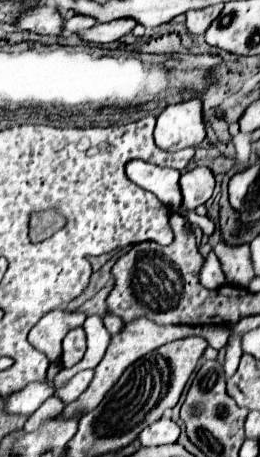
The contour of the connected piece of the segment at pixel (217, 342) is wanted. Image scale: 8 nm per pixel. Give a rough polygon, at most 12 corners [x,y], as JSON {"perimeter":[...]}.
{"perimeter":[[146,317],[114,335],[90,387],[64,413],[96,409],[128,365],[142,355],[200,335],[222,349],[220,325],[160,327]]}

